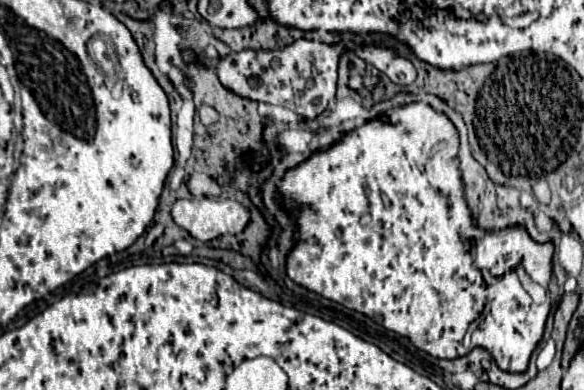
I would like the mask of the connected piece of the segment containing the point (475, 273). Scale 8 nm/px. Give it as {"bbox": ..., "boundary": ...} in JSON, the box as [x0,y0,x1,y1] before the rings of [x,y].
{"bbox":[279,103,553,373],"boundary":[[[411,103],[407,107],[399,107],[399,109],[389,111],[389,117],[395,121],[395,125],[383,125],[379,121],[371,121],[371,123],[359,127],[357,131],[353,131],[351,135],[345,135],[343,141],[337,143],[335,147],[331,147],[329,151],[315,153],[303,165],[295,167],[293,171],[289,171],[281,179],[279,191],[285,197],[285,205],[299,207],[297,247],[287,257],[287,275],[295,283],[307,287],[309,291],[319,293],[321,297],[331,299],[347,309],[359,311],[359,313],[367,315],[369,319],[373,319],[375,323],[381,323],[385,329],[407,337],[417,349],[433,355],[433,357],[457,359],[461,355],[467,355],[475,347],[483,347],[491,353],[491,357],[497,361],[497,365],[503,371],[509,371],[509,373],[525,371],[535,345],[543,337],[543,327],[545,327],[545,319],[551,309],[551,301],[541,303],[541,305],[537,305],[535,301],[529,301],[529,293],[523,289],[521,275],[525,273],[535,283],[549,283],[553,245],[551,243],[543,243],[543,245],[535,243],[533,239],[529,239],[527,231],[521,227],[515,227],[509,231],[497,231],[497,233],[487,233],[487,231],[481,231],[479,227],[475,227],[473,219],[469,219],[469,209],[465,207],[465,201],[461,195],[461,173],[457,167],[457,159],[455,159],[457,147],[459,147],[457,131],[445,115],[433,111],[425,103]]]}

